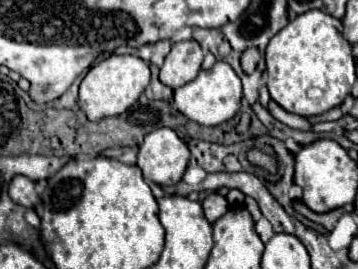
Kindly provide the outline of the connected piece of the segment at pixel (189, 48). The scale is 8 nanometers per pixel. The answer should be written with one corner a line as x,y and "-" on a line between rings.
180,41
172,45
172,51
166,55
164,65
160,67
160,81
172,89
182,87
196,79
204,53
202,47
194,41

